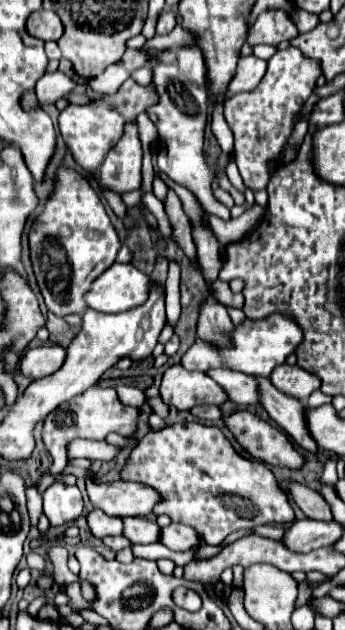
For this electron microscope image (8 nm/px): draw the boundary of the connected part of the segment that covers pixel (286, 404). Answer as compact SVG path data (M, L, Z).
M254 377L258 381L258 401L268 411L268 415L304 449L314 451L316 443L312 443L312 437L308 435L308 429L304 427L304 405L290 397L280 393L270 379L266 377Z

